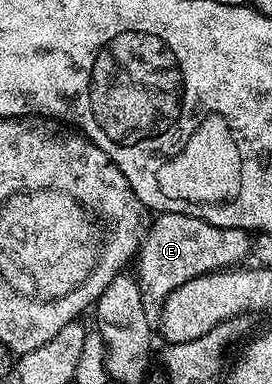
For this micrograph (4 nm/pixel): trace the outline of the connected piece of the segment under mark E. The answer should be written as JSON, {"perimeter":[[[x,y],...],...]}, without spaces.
{"perimeter":[[[159,212],[153,217],[154,221],[149,221],[142,237],[142,247],[138,250],[136,265],[136,279],[142,288],[142,301],[146,307],[146,314],[151,318],[158,318],[162,315],[162,307],[172,294],[180,286],[187,284],[192,278],[205,276],[207,272],[215,270],[226,270],[231,266],[238,266],[243,263],[242,259],[250,256],[251,233],[242,228],[217,228],[200,218],[192,218],[188,214],[179,212]]]}

